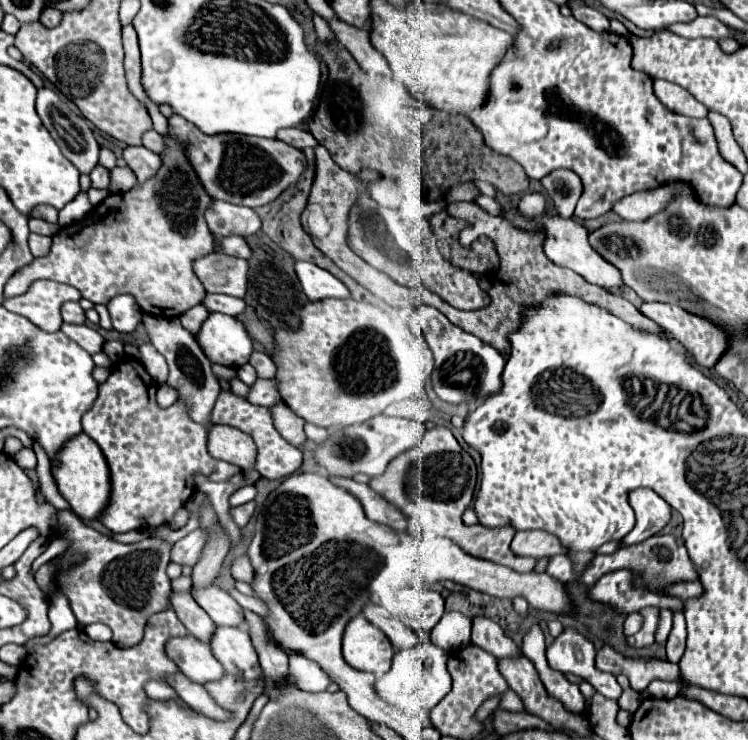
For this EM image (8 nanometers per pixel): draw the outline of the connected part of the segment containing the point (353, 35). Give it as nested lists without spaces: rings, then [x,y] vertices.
[[[332,18],[328,24],[330,24],[336,40],[348,48],[348,52],[354,56],[354,60],[360,64],[360,68],[368,70],[368,74],[390,74],[390,68],[388,68],[388,62],[384,60],[384,56],[370,44],[368,30],[352,28],[338,18]]]

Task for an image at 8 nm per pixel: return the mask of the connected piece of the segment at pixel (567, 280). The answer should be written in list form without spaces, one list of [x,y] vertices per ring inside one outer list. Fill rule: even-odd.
[[[454,202],[454,204],[448,204],[446,208],[448,214],[452,214],[454,218],[458,220],[466,220],[468,222],[468,228],[460,234],[462,238],[468,238],[464,240],[464,244],[472,244],[478,236],[488,236],[494,244],[496,244],[496,250],[498,250],[498,256],[500,256],[500,268],[492,274],[486,274],[488,282],[490,282],[490,288],[486,290],[486,294],[490,296],[490,304],[480,308],[480,310],[472,310],[472,312],[464,312],[464,310],[458,310],[454,306],[450,306],[448,302],[444,302],[438,294],[430,292],[430,290],[420,290],[416,288],[416,296],[428,304],[428,306],[434,306],[436,310],[440,310],[452,324],[460,326],[462,330],[474,334],[474,336],[480,336],[480,340],[488,342],[490,346],[494,346],[496,350],[508,354],[508,334],[514,332],[514,328],[518,328],[520,324],[520,318],[522,318],[522,310],[524,306],[532,306],[540,300],[544,300],[548,294],[552,292],[566,292],[570,296],[578,296],[590,304],[596,304],[596,306],[602,306],[602,308],[608,308],[612,314],[616,314],[618,318],[622,318],[624,322],[628,322],[630,326],[638,328],[638,330],[646,330],[646,332],[652,332],[652,334],[658,334],[660,336],[660,328],[656,328],[656,324],[648,318],[644,318],[632,302],[628,302],[626,298],[622,296],[616,296],[616,294],[610,294],[608,290],[600,288],[600,286],[594,286],[594,284],[588,284],[582,276],[578,276],[576,272],[572,270],[566,270],[566,268],[560,268],[556,266],[554,262],[548,260],[548,256],[544,254],[542,250],[542,234],[540,232],[524,232],[524,230],[518,230],[514,228],[508,220],[504,218],[498,218],[498,216],[490,216],[486,210],[482,210],[476,202]]]

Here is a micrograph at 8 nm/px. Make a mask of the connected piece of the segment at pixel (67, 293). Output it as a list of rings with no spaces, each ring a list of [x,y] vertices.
[[[44,280],[44,286],[40,282],[36,282],[24,296],[16,296],[16,298],[8,298],[6,300],[6,310],[20,314],[24,318],[28,318],[32,324],[36,324],[40,330],[44,332],[56,332],[62,326],[62,316],[60,316],[60,306],[68,300],[80,300],[80,292],[68,284],[60,284],[60,282],[50,282]]]

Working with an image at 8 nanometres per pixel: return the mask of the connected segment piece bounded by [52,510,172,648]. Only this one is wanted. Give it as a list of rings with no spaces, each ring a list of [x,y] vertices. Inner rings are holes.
[[[62,510],[58,520],[58,536],[70,540],[70,548],[52,562],[58,568],[56,580],[66,592],[76,620],[82,626],[88,626],[92,622],[102,622],[110,626],[114,634],[112,642],[118,648],[132,648],[140,644],[146,620],[152,614],[170,606],[172,588],[166,566],[170,564],[172,544],[158,536],[148,536],[134,544],[120,544],[86,526],[74,512],[68,510]],[[74,552],[86,554],[86,562],[70,566],[68,558]]]

